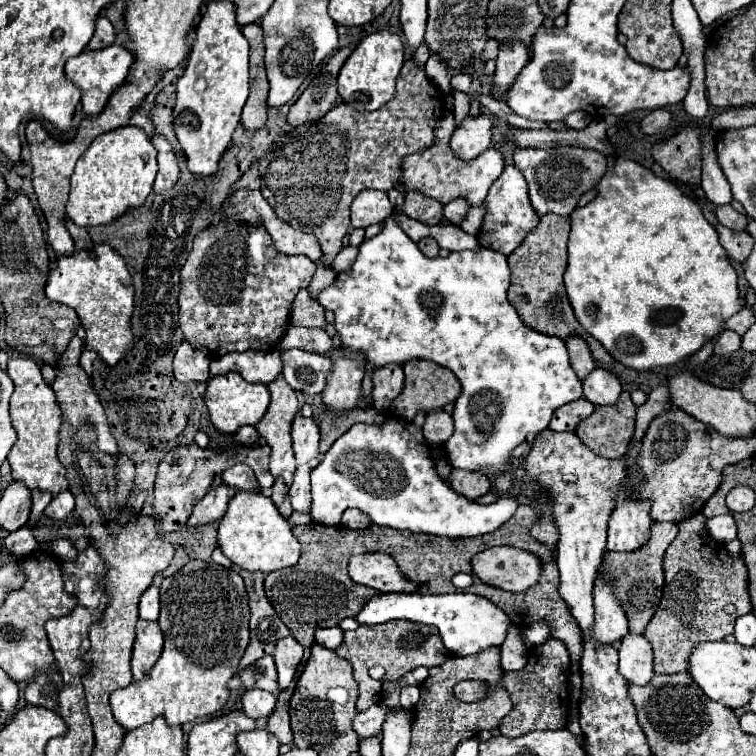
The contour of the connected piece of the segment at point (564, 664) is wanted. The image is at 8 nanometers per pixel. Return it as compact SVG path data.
M549 639L527 651L527 665L519 671L503 673L501 685L509 691L513 709L501 721L501 735L519 737L535 729L565 729L569 719L569 651L563 641Z

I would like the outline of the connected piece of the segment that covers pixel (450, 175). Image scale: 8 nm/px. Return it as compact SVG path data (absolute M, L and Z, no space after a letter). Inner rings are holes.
M447 111L443 115L443 119L435 125L435 145L431 149L427 149L425 153L417 153L417 155L409 155L403 159L403 173L401 173L401 183L405 189L411 191L421 191L427 197L437 199L439 203L449 203L455 197L467 197L471 205L481 205L487 197L489 187L493 185L493 181L503 173L503 157L497 149L487 149L485 153L481 153L479 159L475 161L461 161L451 151L449 147L450 138L456 128L454 115L451 111Z

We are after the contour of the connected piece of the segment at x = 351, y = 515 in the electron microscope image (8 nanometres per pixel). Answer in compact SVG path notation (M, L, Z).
M347 509L347 511L343 513L341 523L343 523L345 527L349 527L349 529L363 529L363 527L369 527L369 525L371 525L371 521L367 519L367 515L361 513L359 509Z

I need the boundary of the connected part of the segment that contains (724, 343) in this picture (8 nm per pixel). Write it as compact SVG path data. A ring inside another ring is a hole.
M725 329L725 331L719 335L713 353L715 353L715 355L727 355L727 353L737 351L739 347L741 347L741 337L739 337L735 331Z

